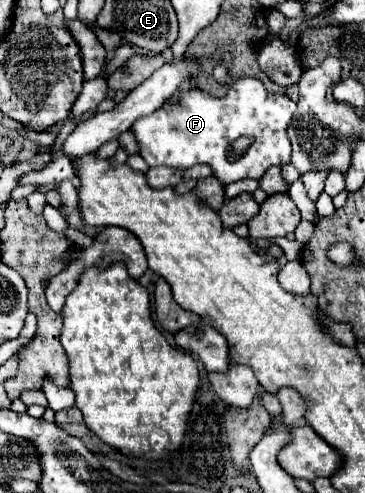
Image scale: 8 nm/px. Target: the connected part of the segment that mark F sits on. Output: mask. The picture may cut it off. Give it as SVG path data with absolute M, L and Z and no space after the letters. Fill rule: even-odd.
M220 62L214 66L214 74L228 74L228 94L224 98L214 98L198 88L186 92L182 100L170 108L170 112L164 112L162 108L156 110L156 114L138 118L132 126L134 136L140 144L140 154L150 166L172 166L172 168L190 168L194 164L210 164L212 174L222 182L230 184L242 178L254 178L260 180L262 174L270 166L282 166L290 162L290 140L286 136L288 122L292 120L292 114L296 110L296 102L292 102L286 94L272 94L264 88L264 84L258 82L258 78L230 78L228 68ZM240 136L250 136L254 142L248 146L244 154L240 154L236 160L230 160L232 142Z

